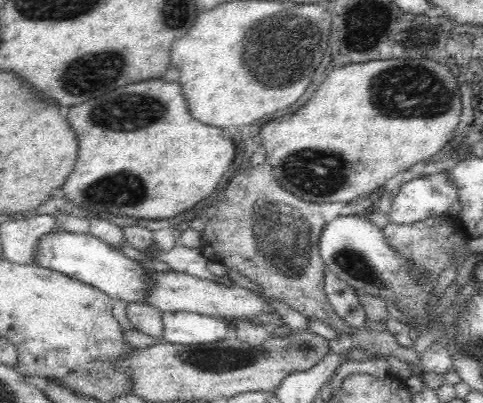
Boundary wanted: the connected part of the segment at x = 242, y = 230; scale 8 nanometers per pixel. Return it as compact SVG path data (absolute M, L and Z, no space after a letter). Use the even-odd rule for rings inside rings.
M262 163L250 167L229 179L224 197L217 204L218 212L210 219L201 235L201 252L205 260L221 262L232 272L247 277L262 287L262 294L282 301L300 314L323 321L337 333L350 333L352 340L360 343L368 355L387 355L413 366L413 373L426 383L419 355L412 348L398 345L388 330L372 331L366 328L350 328L328 303L323 291L323 278L327 267L317 251L320 233L326 221L319 205L300 199L280 187L273 176L271 165Z

